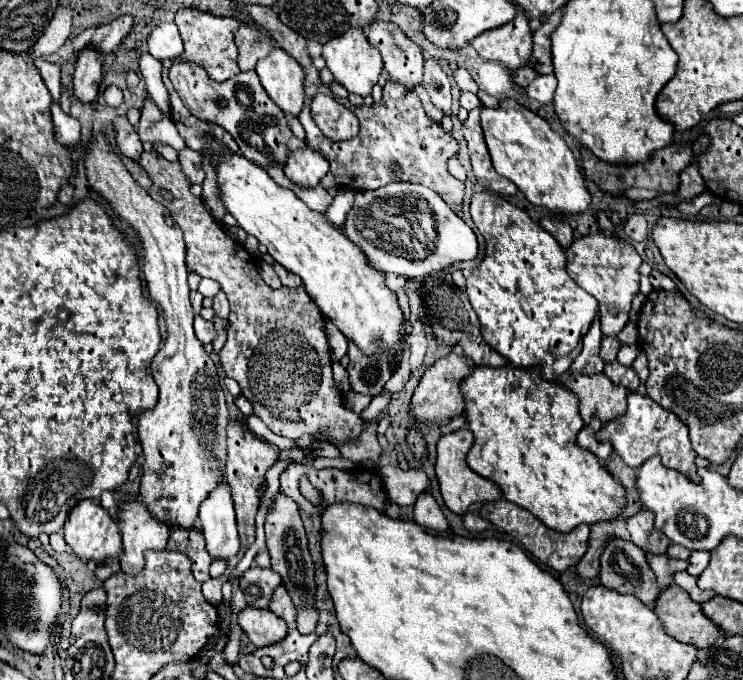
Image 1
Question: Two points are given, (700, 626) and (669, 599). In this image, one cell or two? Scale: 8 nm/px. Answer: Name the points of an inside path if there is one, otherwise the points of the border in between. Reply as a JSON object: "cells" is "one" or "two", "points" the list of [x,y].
{"cells":"one","points":[[672,604]]}

